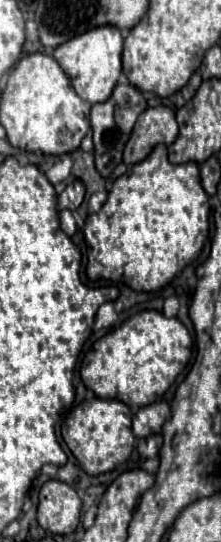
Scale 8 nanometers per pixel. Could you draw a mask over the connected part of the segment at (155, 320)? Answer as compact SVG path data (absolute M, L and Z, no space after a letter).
M141 311L121 323L121 327L115 327L105 337L97 339L93 343L93 349L83 357L79 373L85 387L91 389L97 397L119 399L129 407L143 407L161 401L163 393L175 383L177 375L183 372L194 355L195 363L197 353L193 353L193 346L193 338L179 319L169 319L159 311Z

